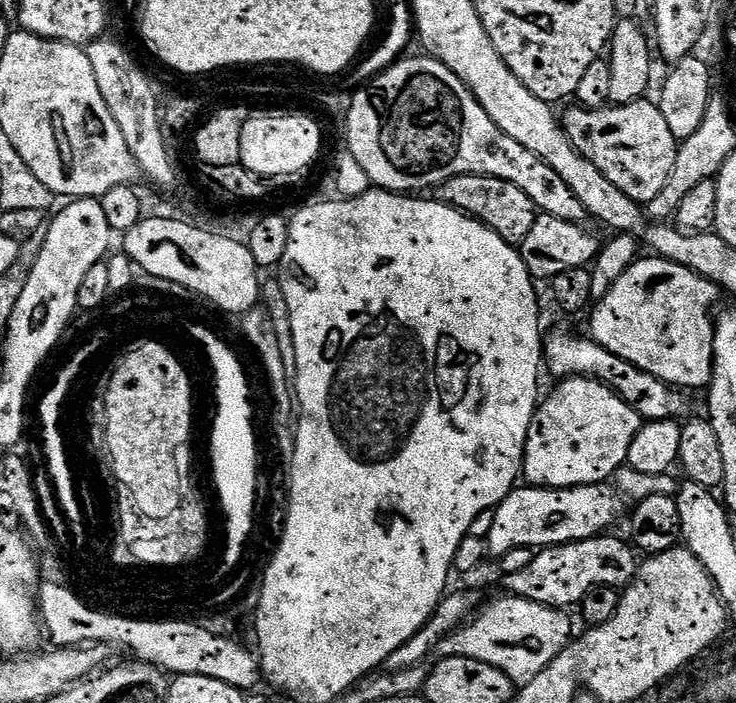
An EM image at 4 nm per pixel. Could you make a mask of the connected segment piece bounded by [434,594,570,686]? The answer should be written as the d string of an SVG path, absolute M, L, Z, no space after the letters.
M502 596L501 600L496 600L493 604L484 604L475 613L471 623L460 626L445 637L434 652L440 658L465 656L478 662L486 662L505 672L513 685L523 686L529 684L538 674L542 674L542 670L546 670L550 662L554 662L556 655L569 643L570 636L563 632L564 620L560 617L562 615L554 615L552 608L518 596Z

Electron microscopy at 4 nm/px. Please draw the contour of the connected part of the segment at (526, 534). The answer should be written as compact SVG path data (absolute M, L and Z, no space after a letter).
M604 484L577 488L517 486L495 507L494 524L486 539L487 555L499 558L519 548L539 550L597 537L615 520L620 510L617 499L617 493Z

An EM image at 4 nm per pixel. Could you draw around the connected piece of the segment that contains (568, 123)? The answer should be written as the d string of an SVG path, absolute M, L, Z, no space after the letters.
M641 98L615 106L575 107L562 116L562 129L568 140L622 194L641 206L648 205L666 186L678 149L677 138L670 132L659 103Z

